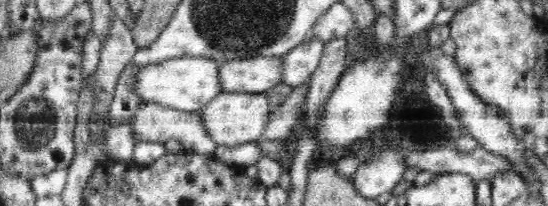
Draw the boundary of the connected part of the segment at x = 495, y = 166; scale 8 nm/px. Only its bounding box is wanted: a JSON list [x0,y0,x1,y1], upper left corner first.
[404,146,525,182]

